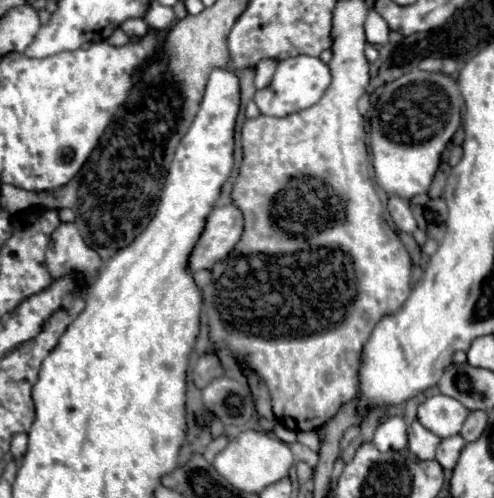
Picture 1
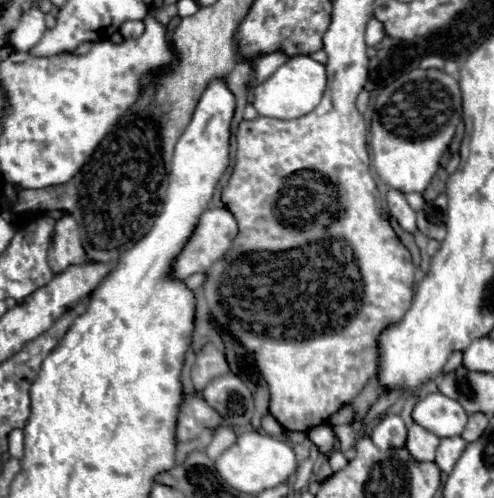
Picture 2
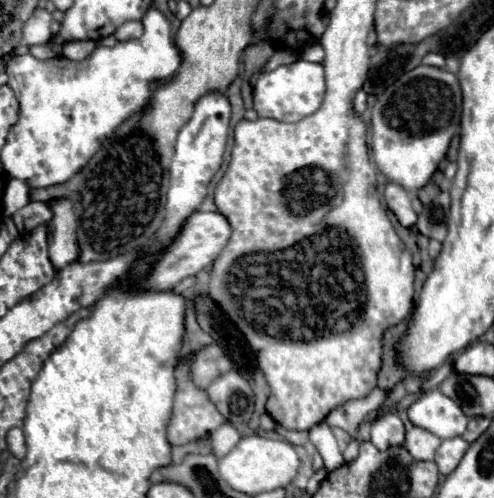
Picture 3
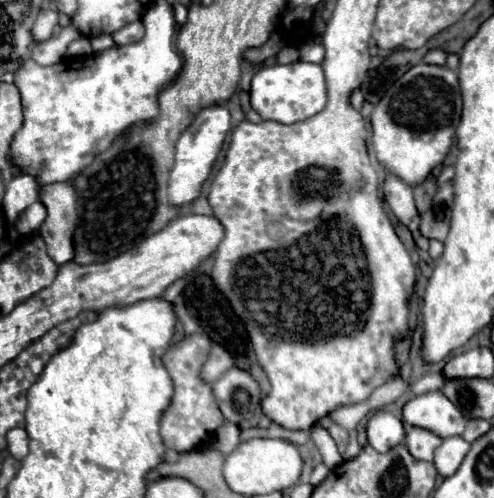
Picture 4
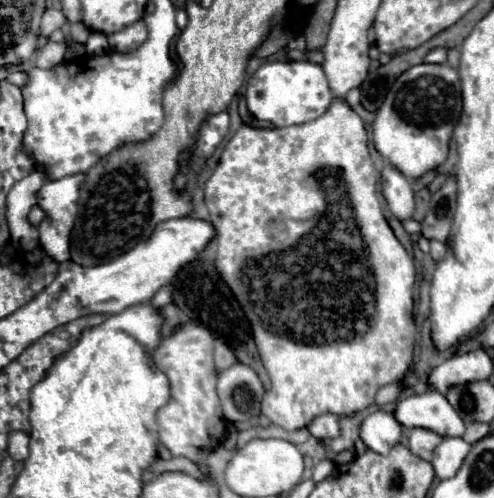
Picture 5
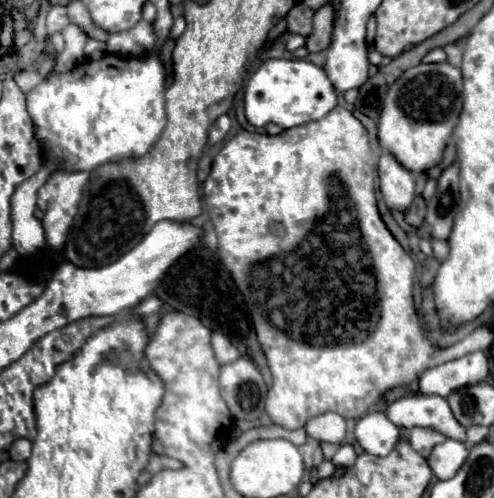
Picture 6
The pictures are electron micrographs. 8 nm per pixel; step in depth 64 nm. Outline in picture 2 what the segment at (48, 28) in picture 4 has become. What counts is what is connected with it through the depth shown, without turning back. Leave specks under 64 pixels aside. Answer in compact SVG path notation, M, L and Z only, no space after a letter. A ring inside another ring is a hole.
M34 6L28 12L24 12L24 16L20 18L20 26L10 36L10 46L14 50L28 52L30 48L34 48L38 44L38 40L44 36L46 30L48 30L46 28L46 14Z

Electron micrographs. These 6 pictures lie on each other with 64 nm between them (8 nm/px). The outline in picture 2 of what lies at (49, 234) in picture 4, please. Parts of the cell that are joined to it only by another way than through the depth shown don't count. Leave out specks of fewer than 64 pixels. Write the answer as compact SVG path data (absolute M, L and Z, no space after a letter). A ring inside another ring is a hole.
M64 214L60 220L56 220L56 228L52 234L52 244L48 250L48 266L54 274L62 272L70 264L84 264L84 248L80 242L78 224L70 214Z

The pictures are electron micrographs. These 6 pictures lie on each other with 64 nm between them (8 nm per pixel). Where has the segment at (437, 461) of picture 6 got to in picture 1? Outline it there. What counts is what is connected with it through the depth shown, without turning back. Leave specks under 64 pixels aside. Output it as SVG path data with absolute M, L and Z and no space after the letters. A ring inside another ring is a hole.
M456 434L456 436L450 436L450 438L444 438L436 450L436 460L438 464L444 468L444 470L452 470L456 466L456 460L462 452L462 448L466 446L466 440Z

